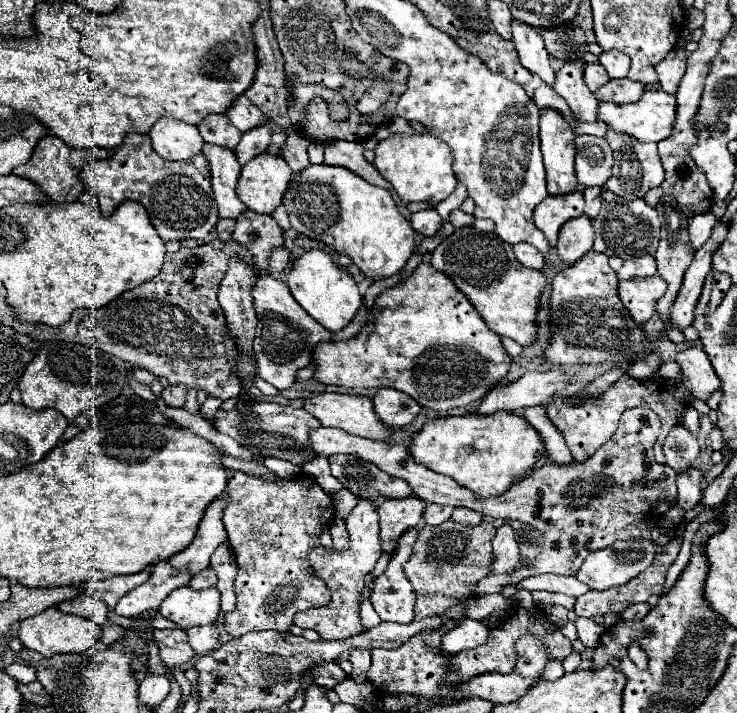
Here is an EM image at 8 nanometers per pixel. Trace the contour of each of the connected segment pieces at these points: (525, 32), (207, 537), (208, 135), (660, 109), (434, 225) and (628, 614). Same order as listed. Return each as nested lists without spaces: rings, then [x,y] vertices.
[[[513,20],[511,32],[513,32],[513,44],[519,54],[521,64],[527,70],[531,70],[533,74],[539,74],[547,84],[551,84],[555,78],[555,72],[549,66],[549,54],[543,46],[543,38],[537,34],[537,30],[525,22]]]
[[[223,492],[219,498],[213,500],[213,504],[207,506],[193,542],[179,554],[171,556],[169,564],[173,564],[175,568],[181,568],[181,570],[189,570],[191,574],[197,574],[199,570],[209,566],[209,558],[215,552],[215,548],[227,540],[227,532],[225,532],[225,526],[221,520],[223,510],[227,508],[225,494],[227,492]]]
[[[209,114],[205,116],[205,120],[201,120],[201,124],[197,124],[197,128],[203,140],[211,144],[235,148],[241,140],[241,132],[229,122],[225,114]]]
[[[647,90],[639,102],[633,104],[599,104],[599,120],[613,126],[619,132],[627,132],[635,136],[641,142],[659,142],[671,136],[671,130],[675,128],[675,112],[677,112],[677,100],[675,96],[663,92],[663,90]]]
[[[419,210],[411,214],[411,226],[425,236],[433,236],[441,228],[441,216],[437,210]]]
[[[633,604],[625,608],[625,612],[621,612],[621,618],[627,622],[637,622],[637,620],[643,620],[649,610],[651,610],[649,604]]]

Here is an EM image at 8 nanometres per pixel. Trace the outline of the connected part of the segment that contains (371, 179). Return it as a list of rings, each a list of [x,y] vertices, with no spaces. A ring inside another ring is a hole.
[[[329,140],[325,144],[325,164],[349,168],[355,174],[361,174],[369,184],[381,186],[385,190],[393,190],[391,184],[377,172],[377,168],[365,160],[363,144],[361,142]]]

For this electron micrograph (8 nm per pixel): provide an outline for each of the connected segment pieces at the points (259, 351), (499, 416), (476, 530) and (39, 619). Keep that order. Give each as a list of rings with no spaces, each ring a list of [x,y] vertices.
[[[261,276],[253,288],[253,304],[257,310],[257,336],[253,340],[253,352],[257,358],[257,374],[265,382],[273,384],[277,390],[285,390],[295,382],[295,370],[309,366],[311,352],[321,340],[333,340],[333,338],[349,338],[355,336],[363,326],[363,318],[367,318],[367,304],[363,299],[361,310],[357,312],[355,320],[349,324],[349,328],[343,328],[341,332],[329,332],[323,328],[317,320],[313,320],[291,296],[285,282],[279,282],[275,278]]]
[[[503,410],[493,416],[463,414],[433,420],[423,426],[411,444],[411,456],[421,464],[451,476],[457,484],[485,498],[505,494],[519,476],[533,470],[541,450],[545,450],[541,434],[525,418]]]
[[[487,518],[477,526],[465,526],[447,520],[439,526],[423,524],[419,528],[419,536],[413,544],[411,558],[403,566],[405,576],[417,592],[415,620],[443,616],[463,596],[467,598],[477,588],[477,582],[489,574],[489,560],[493,560],[493,536],[495,526]]]
[[[49,608],[43,610],[41,614],[35,614],[31,618],[21,620],[19,626],[19,640],[25,648],[35,650],[43,656],[53,656],[53,654],[67,654],[67,652],[85,652],[89,650],[102,635],[101,628],[97,628],[89,618],[81,618],[81,616],[73,616],[73,614],[65,614],[59,608]]]

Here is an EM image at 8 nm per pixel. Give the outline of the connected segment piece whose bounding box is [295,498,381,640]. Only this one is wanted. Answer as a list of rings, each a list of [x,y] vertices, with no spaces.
[[[361,498],[345,522],[347,522],[349,538],[351,538],[351,546],[347,552],[325,550],[323,546],[319,546],[319,548],[313,548],[313,552],[309,554],[313,570],[331,588],[331,602],[327,606],[305,610],[295,616],[295,624],[299,628],[313,628],[321,638],[327,638],[327,640],[343,640],[363,632],[363,626],[359,624],[359,594],[365,588],[365,576],[375,568],[375,562],[381,556],[379,516],[377,516],[375,502]]]

